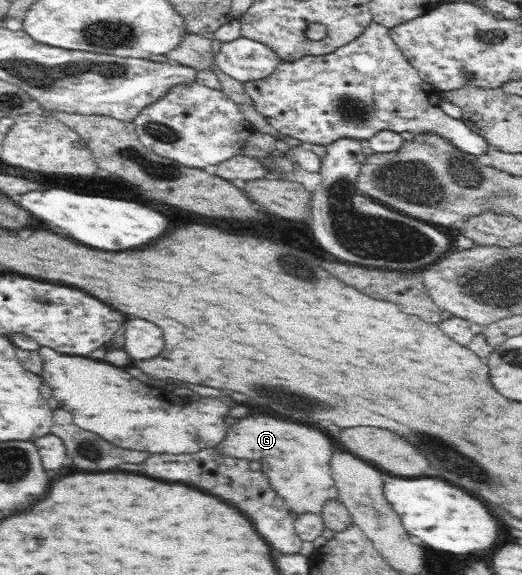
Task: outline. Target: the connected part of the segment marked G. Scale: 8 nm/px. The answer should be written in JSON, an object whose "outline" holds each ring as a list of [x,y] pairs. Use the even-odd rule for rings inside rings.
{"outline":[[[272,416],[240,418],[238,424],[228,428],[228,434],[216,446],[222,454],[244,462],[261,462],[268,482],[284,500],[289,511],[298,515],[312,513],[320,515],[329,501],[339,500],[337,486],[331,475],[332,442],[326,434],[316,428],[302,424],[290,424]]]}

